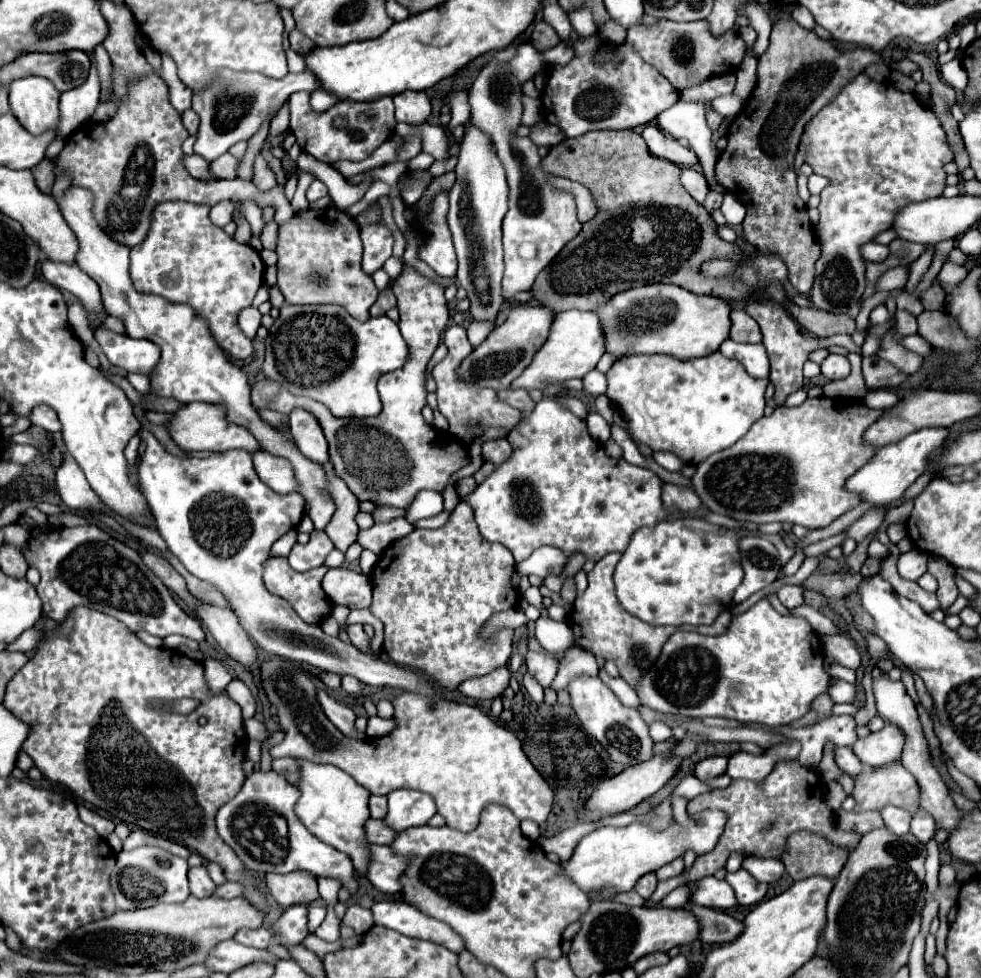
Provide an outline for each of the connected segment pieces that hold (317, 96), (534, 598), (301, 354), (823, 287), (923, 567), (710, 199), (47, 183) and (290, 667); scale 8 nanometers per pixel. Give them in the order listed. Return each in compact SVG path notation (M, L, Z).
M317 90L317 92L311 94L311 106L313 106L315 112L327 110L327 108L331 108L331 106L337 104L337 102L339 102L339 98L333 96L333 94L327 92L327 90Z
M529 586L527 590L525 590L525 600L529 602L529 604L533 604L533 606L537 606L537 608L541 609L541 617L548 618L548 611L543 605L543 596L541 596L541 592L539 592L539 588L537 586Z
M309 304L309 306L283 306L281 316L269 328L265 342L263 372L269 380L283 384L293 396L307 396L325 404L335 416L365 418L381 412L377 380L385 372L401 368L409 360L409 348L399 332L397 322L387 316L369 318L367 322L355 320L343 306L337 304Z
M859 74L851 80L833 102L815 114L815 118L805 126L801 140L809 146L805 162L813 166L815 174L831 178L831 184L821 192L819 204L821 220L817 226L821 258L817 260L811 304L817 310L831 314L855 314L867 284L861 246L889 230L899 208L943 194L947 178L943 166L953 162L953 152L937 116L927 106L923 106L913 94L899 92L885 82L875 82L867 74Z
M913 548L899 558L897 566L901 578L917 582L927 572L927 554L923 554L919 548Z
M710 189L707 198L703 203L703 206L709 213L712 213L713 211L720 208L723 201L723 197L724 196L722 194Z
M43 160L39 166L33 168L33 174L35 174L37 188L43 194L51 194L51 188L53 188L53 182L55 182L55 162Z
M283 658L265 660L261 664L261 684L269 702L275 704L281 730L285 732L283 742L279 742L269 750L271 758L291 756L291 758L305 758L317 764L333 764L343 772L347 772L351 778L355 778L355 782L367 788L371 794L389 794L395 788L413 788L427 792L433 796L437 812L445 818L445 824L463 832L469 832L479 824L481 810L491 802L505 804L519 820L529 818L537 824L545 822L551 812L553 792L521 750L519 738L511 730L499 726L487 714L483 714L477 706L449 700L427 700L427 696L401 694L399 698L393 700L397 728L391 734L381 738L351 740L343 736L327 720L327 716L323 716L323 710L319 708L317 702L317 688L311 676L295 662L291 660L283 662Z

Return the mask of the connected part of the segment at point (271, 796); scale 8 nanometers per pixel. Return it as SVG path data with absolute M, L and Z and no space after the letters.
M253 772L241 792L229 800L217 814L219 836L235 850L239 860L257 874L287 874L293 870L311 872L317 878L335 878L351 896L357 894L359 882L355 876L353 862L347 854L327 846L313 836L303 822L295 816L293 806L299 798L299 788L289 784L277 772Z

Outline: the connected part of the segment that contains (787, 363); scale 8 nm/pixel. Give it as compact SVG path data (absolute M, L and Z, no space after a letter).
M761 300L759 304L747 302L747 312L757 320L757 324L761 326L761 332L763 332L763 346L765 346L769 362L771 362L769 380L775 384L775 402L777 402L777 406L783 406L789 394L803 388L803 364L805 364L809 352L813 352L817 348L817 342L833 342L833 344L839 344L839 346L847 348L849 352L861 354L861 348L851 340L851 336L815 338L815 336L807 334L807 338L805 338L799 332L799 326L795 324L795 320L787 314L787 310L783 310L777 304L771 304L769 300Z

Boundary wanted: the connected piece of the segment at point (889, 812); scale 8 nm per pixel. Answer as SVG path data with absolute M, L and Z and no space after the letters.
M885 808L881 812L883 820L885 820L885 826L893 832L893 834L907 834L909 832L909 822L911 822L911 814L907 810L901 810L901 808Z

